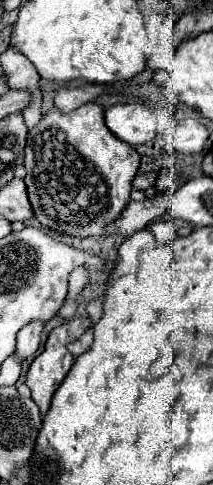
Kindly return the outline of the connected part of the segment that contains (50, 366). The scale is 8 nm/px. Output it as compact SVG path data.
M72 318L68 322L64 322L62 326L54 328L50 334L48 334L48 340L46 340L46 346L44 346L44 352L40 356L34 358L34 362L30 364L30 370L26 374L26 386L30 388L32 392L32 400L40 406L40 412L42 416L48 414L48 408L50 408L50 402L52 402L52 396L56 392L56 388L64 382L64 378L68 376L70 368L72 368L72 362L76 360L70 352L68 352L68 344L76 342L88 328L92 326L90 318Z

